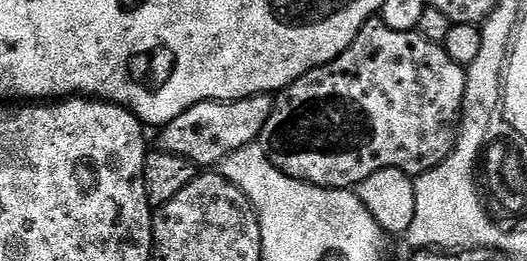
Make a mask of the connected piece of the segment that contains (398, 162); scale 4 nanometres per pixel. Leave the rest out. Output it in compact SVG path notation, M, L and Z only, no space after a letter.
M381 17L369 19L360 29L356 41L352 41L352 45L348 45L348 49L344 49L344 53L340 53L340 57L336 57L328 65L304 73L304 77L300 77L295 83L288 85L275 98L272 117L268 117L268 125L264 125L262 130L260 140L262 148L272 161L272 165L276 165L285 175L310 183L313 187L354 189L380 169L400 169L406 175L417 177L426 171L433 171L454 152L454 143L458 140L458 129L462 121L466 72L467 68L461 67L459 63L452 61L452 57L448 57L443 44L428 41L417 31L388 29L388 25L384 25Z

